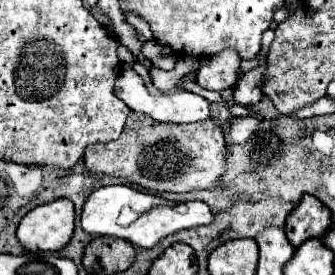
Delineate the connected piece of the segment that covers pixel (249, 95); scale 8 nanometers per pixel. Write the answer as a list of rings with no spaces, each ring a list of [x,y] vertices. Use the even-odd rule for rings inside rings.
[[[262,61],[254,71],[242,75],[242,79],[236,83],[236,89],[234,89],[234,103],[236,105],[252,107],[262,99],[258,85],[264,81],[264,73],[266,73],[266,61]]]

